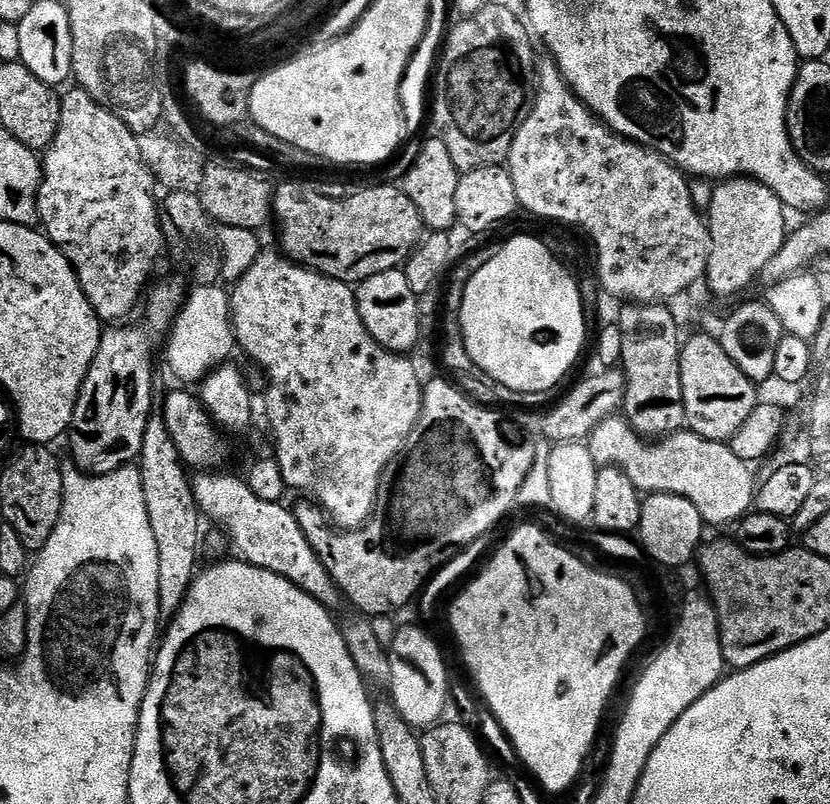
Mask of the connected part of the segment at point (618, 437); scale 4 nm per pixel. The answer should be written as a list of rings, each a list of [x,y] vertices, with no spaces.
[[[615,414],[592,431],[587,445],[597,465],[623,469],[641,493],[674,494],[694,502],[705,525],[735,525],[753,511],[758,487],[757,477],[754,478],[752,472],[753,465],[738,458],[727,443],[707,440],[691,430],[674,432],[653,442],[639,436],[623,415]]]

